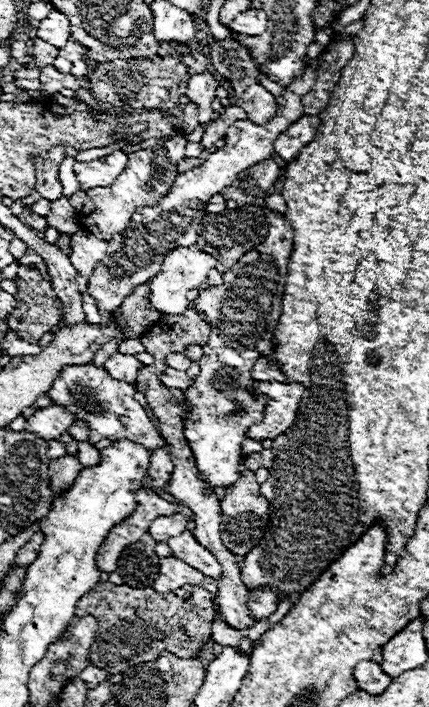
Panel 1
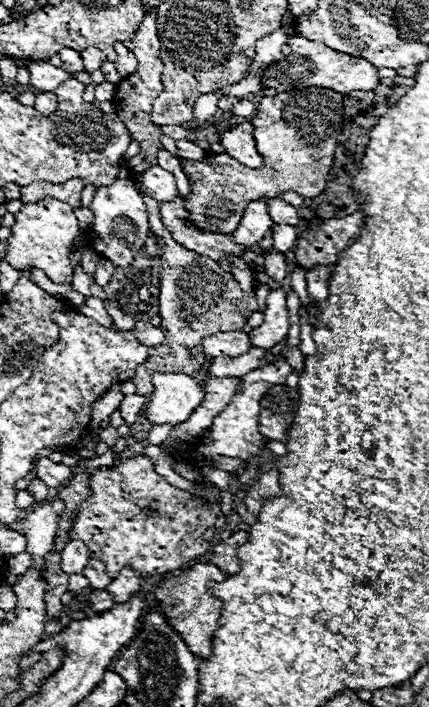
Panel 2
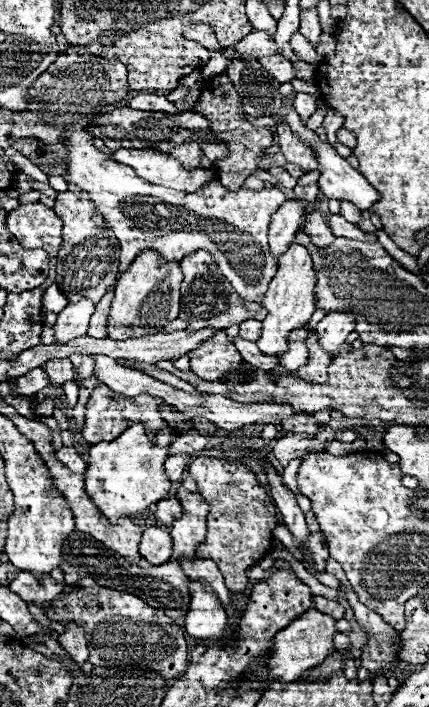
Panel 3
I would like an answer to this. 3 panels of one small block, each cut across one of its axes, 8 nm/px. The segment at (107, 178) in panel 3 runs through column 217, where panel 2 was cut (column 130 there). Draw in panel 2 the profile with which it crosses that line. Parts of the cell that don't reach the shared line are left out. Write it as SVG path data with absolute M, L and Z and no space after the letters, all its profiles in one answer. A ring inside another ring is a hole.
M118 178L114 184L98 188L88 208L94 212L94 224L88 232L90 248L102 254L104 258L112 260L116 266L128 266L134 260L134 252L144 246L144 240L150 230L146 206L132 180Z

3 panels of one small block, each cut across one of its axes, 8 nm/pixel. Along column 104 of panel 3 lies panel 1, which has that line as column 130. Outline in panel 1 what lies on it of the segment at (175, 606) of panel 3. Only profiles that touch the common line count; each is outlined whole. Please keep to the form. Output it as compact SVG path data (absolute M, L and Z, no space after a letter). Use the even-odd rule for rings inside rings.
M144 534L140 542L132 544L132 548L126 548L124 554L120 554L116 572L124 578L126 586L132 588L150 588L158 576L160 558L154 552L156 542L152 536Z

